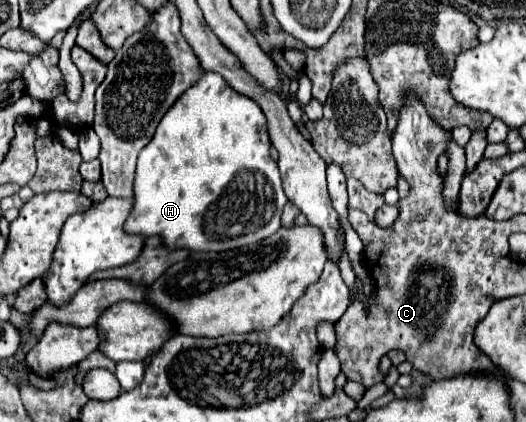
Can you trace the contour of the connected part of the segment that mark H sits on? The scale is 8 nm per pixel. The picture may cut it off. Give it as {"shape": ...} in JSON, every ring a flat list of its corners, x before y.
{"shape":[[206,72,192,86,192,90,186,90,176,100,176,104,162,118,154,138,148,142,148,146,144,146,144,150,140,150,138,164,136,164,136,178,134,178,134,208,132,208,132,214,128,216,128,220,124,222,124,230,128,230,130,234,146,236,146,238,148,236,160,236,168,250,184,248,188,252,224,252,224,250,234,250,234,248,256,244,256,242,264,240,266,236,274,234,280,228,280,216,282,216,282,208,284,208,286,202,288,202,288,198,286,198,282,184,280,184,278,166,270,158,270,138,268,138,266,118,264,118,262,110,258,108,256,102,252,102,250,98,240,96,236,90,232,90,220,74]]}

